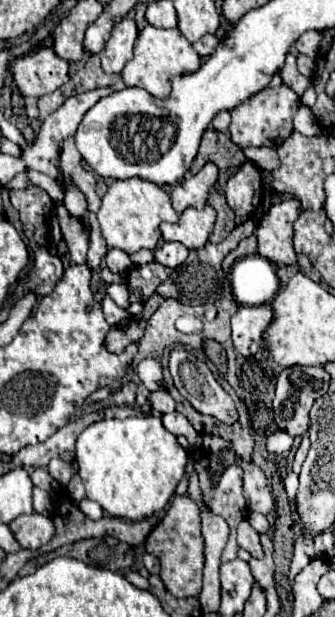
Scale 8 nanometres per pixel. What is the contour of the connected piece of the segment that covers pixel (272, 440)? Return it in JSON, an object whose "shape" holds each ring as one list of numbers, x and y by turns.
{"shape":[[278,430,276,434,272,434,266,442,266,448,268,452,274,452,274,454,282,454,282,452,288,452,294,444,294,438,282,430]]}

